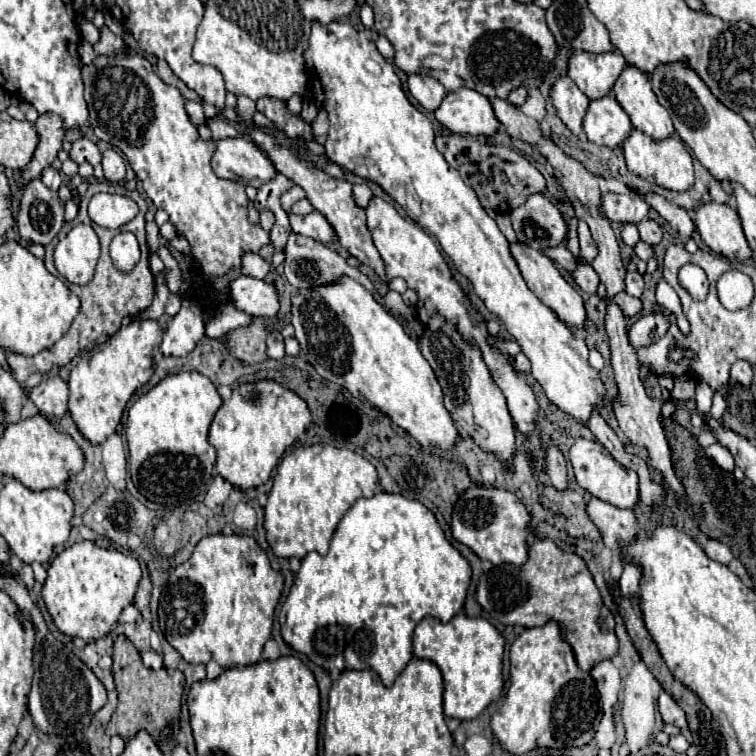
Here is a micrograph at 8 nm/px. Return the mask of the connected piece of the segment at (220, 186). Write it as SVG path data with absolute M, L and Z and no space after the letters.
M130 54L128 58L108 58L98 56L92 66L82 68L82 78L86 86L86 102L90 110L90 126L94 134L116 146L130 162L136 178L142 182L144 192L154 202L156 208L162 208L176 232L184 236L190 244L190 256L198 264L200 272L206 276L226 276L228 270L240 266L240 258L252 250L258 252L264 244L270 242L270 234L262 230L260 224L248 220L248 196L242 182L232 182L218 178L210 168L210 156L214 154L214 142L202 142L198 138L196 126L190 122L184 110L184 98L174 86L164 84L152 64L138 56Z

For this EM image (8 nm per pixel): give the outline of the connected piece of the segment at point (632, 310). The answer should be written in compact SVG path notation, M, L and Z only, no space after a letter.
M620 292L616 298L614 298L614 302L622 308L622 312L626 314L626 316L636 316L636 314L640 314L642 312L642 302L640 302L640 298L632 298L632 296L628 296L626 292Z

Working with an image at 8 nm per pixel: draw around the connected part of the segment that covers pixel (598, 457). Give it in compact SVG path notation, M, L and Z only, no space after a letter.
M578 438L570 448L570 462L578 484L592 496L610 502L616 508L632 508L638 502L638 476L634 470L624 468L612 458L612 454L596 440Z

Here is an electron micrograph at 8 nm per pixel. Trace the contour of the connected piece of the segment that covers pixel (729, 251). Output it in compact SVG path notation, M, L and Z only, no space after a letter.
M706 202L694 210L694 224L702 242L728 260L746 260L752 250L744 238L740 218L728 204Z

